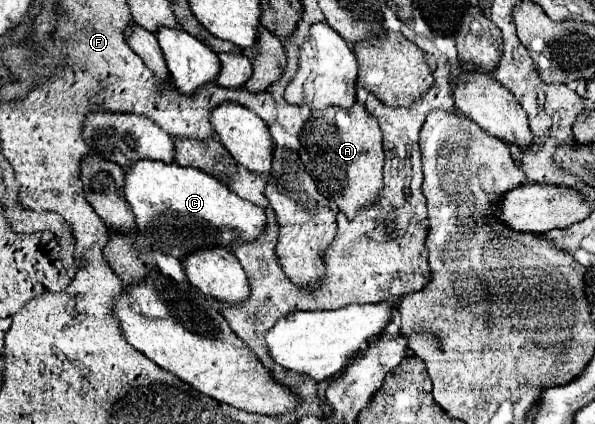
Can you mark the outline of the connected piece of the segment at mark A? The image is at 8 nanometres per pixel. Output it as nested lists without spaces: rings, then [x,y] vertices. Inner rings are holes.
[[[356,100],[352,108],[328,106],[324,110],[312,110],[310,120],[300,134],[300,158],[320,192],[336,202],[338,210],[348,218],[358,214],[364,204],[378,200],[382,188],[382,132],[376,118]]]

